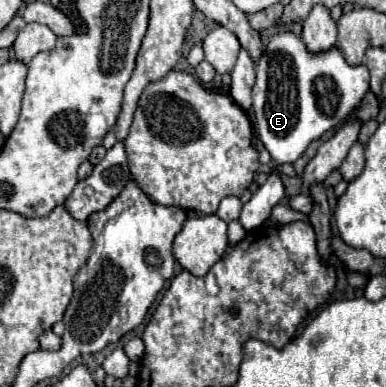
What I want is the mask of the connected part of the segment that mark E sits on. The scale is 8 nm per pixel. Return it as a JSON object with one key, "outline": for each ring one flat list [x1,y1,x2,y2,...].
{"outline":[[291,30,269,38,255,64,255,74,255,124,261,142,273,158,273,164,293,164,313,140,345,122,369,90,369,70,363,64,347,64,341,48,337,46,315,54,307,50,303,38]]}

